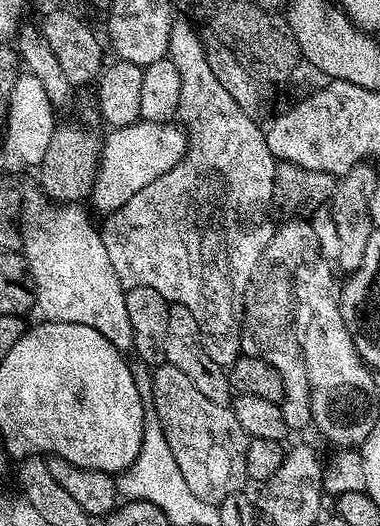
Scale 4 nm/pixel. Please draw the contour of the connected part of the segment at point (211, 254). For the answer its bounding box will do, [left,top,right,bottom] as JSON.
[100,19,278,369]

